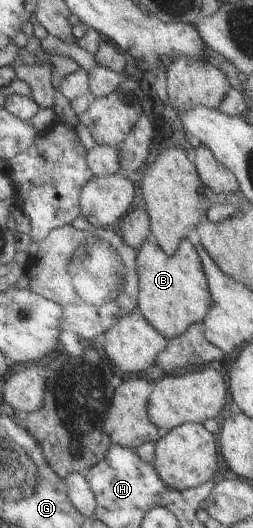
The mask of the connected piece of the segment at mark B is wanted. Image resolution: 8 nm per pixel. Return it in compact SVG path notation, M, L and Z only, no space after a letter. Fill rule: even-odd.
M184 238L174 251L168 256L152 240L146 239L137 249L135 256L135 271L137 272L137 306L136 310L146 319L146 322L162 335L166 340L181 335L188 327L204 318L208 307L211 305L211 294L207 287L205 276L200 264L200 259L194 250L194 246Z

